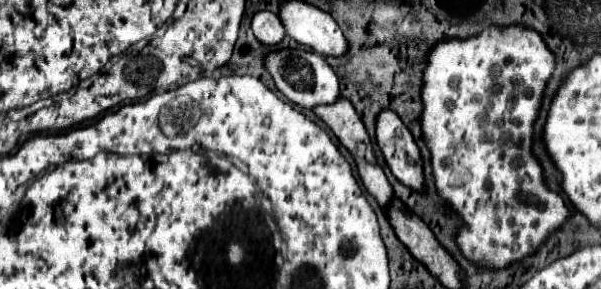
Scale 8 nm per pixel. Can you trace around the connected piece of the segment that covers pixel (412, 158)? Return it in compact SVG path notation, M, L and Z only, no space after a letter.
M379 112L375 122L375 138L393 176L409 188L423 190L423 164L419 148L395 112Z

